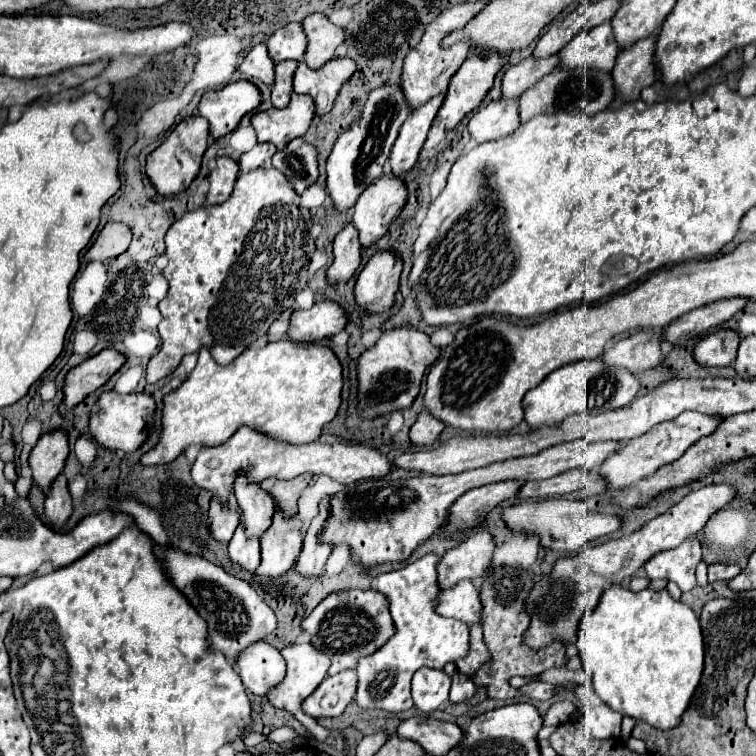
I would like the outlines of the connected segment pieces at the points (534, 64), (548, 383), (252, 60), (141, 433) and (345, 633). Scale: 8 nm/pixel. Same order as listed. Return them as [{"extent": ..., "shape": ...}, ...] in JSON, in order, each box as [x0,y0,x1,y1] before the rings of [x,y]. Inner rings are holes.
[{"extent":[503,54,557,98],"shape":[[[557,54],[537,60],[529,56],[519,64],[511,66],[503,76],[503,98],[519,98],[527,88],[531,88],[537,80],[547,76],[557,68]]]},{"extent":[523,358,641,428],"shape":[[[599,358],[565,364],[563,368],[557,368],[555,372],[551,372],[537,388],[525,394],[523,398],[525,420],[531,428],[539,428],[539,426],[559,424],[567,416],[579,414],[579,412],[593,412],[593,414],[609,412],[629,404],[639,390],[641,390],[641,380],[637,374],[625,368],[605,364]],[[589,386],[593,392],[593,408],[589,408]]]},{"extent":[239,44,273,84],"shape":[[[255,44],[251,48],[251,52],[245,56],[245,60],[241,62],[239,70],[247,76],[247,78],[255,78],[261,80],[263,84],[273,84],[273,60],[267,54],[267,46],[265,44]]]},{"extent":[89,390,155,452],"shape":[[[115,390],[101,394],[97,412],[91,414],[89,428],[99,446],[109,450],[135,452],[149,438],[149,426],[155,412],[155,400],[149,394],[117,394]]]},{"extent":[301,590,395,674],"shape":[[[339,590],[329,594],[303,622],[301,630],[309,632],[311,644],[329,656],[329,674],[357,666],[357,658],[373,654],[395,632],[387,610],[387,600],[375,590]]]}]

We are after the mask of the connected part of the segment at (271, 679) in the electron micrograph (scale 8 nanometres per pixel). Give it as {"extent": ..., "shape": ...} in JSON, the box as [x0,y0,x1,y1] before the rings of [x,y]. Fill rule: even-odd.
{"extent":[237,642,285,696],"shape":[[[257,642],[245,648],[241,656],[237,656],[239,676],[247,692],[255,696],[263,696],[271,686],[279,684],[285,676],[285,660],[277,648],[267,642]]]}

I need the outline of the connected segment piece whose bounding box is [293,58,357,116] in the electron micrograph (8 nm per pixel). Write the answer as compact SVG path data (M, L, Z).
M335 58L319 70L311 70L305 62L299 62L293 80L295 94L309 94L315 102L315 114L323 116L333 108L333 102L345 82L351 80L357 64L351 58Z

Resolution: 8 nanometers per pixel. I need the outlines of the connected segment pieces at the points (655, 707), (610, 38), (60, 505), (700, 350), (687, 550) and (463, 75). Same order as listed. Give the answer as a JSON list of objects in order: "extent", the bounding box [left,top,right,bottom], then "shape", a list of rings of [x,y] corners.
[{"extent":[577,584,703,730],"shape":[[[613,584],[601,594],[597,608],[585,614],[577,630],[577,650],[583,668],[591,674],[597,696],[615,712],[635,720],[649,722],[653,728],[669,730],[681,722],[683,712],[701,680],[703,672],[703,636],[697,614],[683,602],[675,602],[667,590],[645,588],[631,592],[621,584]]]},{"extent":[559,22,619,72],"shape":[[[603,22],[591,30],[583,30],[559,52],[559,68],[591,66],[603,72],[611,72],[619,54],[617,40],[609,22]]]},{"extent":[45,474,73,530],"shape":[[[59,474],[45,498],[45,520],[55,530],[63,528],[73,512],[73,500],[67,490],[67,478]]]},{"extent":[693,330,739,366],"shape":[[[717,330],[695,344],[693,358],[701,366],[731,366],[735,362],[737,346],[739,334],[735,330]]]},{"extent":[645,536,701,590],"shape":[[[697,536],[685,540],[673,550],[657,552],[649,562],[645,562],[647,576],[651,580],[667,578],[675,582],[681,590],[695,588],[695,566],[701,560],[701,544]]]},{"extent":[437,56,507,128],"shape":[[[467,56],[457,74],[449,82],[449,90],[437,122],[443,120],[447,128],[455,128],[471,110],[475,110],[485,94],[491,90],[497,72],[507,64],[505,56]]]}]

